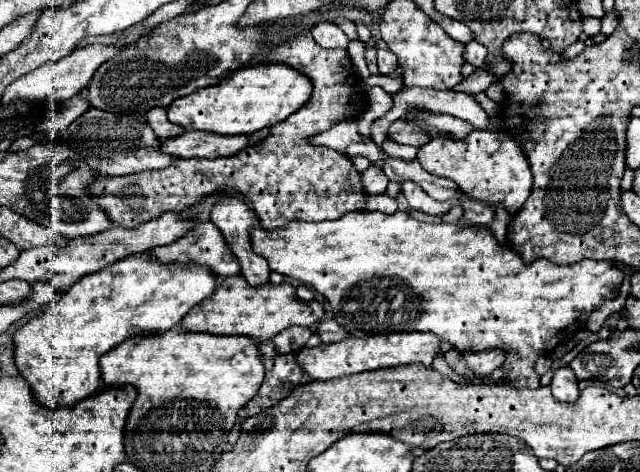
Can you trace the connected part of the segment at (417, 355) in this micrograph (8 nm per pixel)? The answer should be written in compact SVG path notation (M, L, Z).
M391 333L391 335L373 335L373 337L347 337L339 343L321 343L317 347L303 347L295 353L297 363L309 375L309 379L333 379L345 377L353 373L373 371L381 367L395 367L395 365L411 365L421 363L431 367L433 355L439 353L439 339L433 333Z

